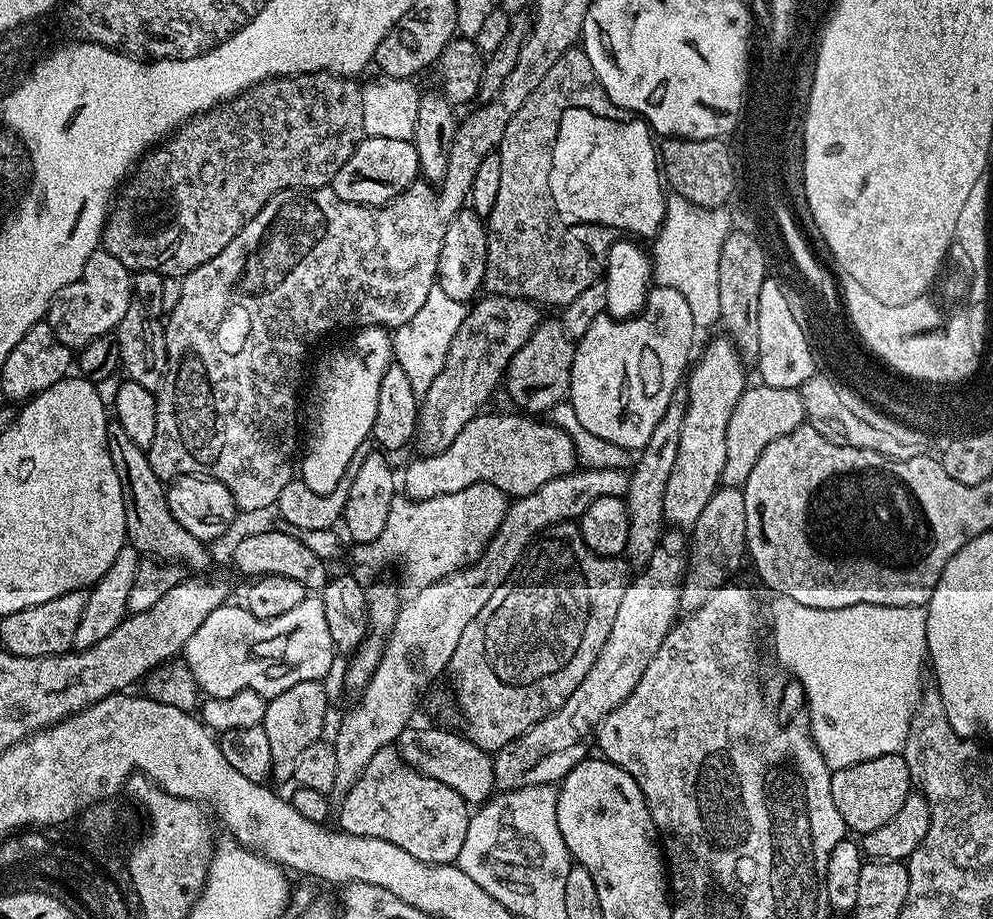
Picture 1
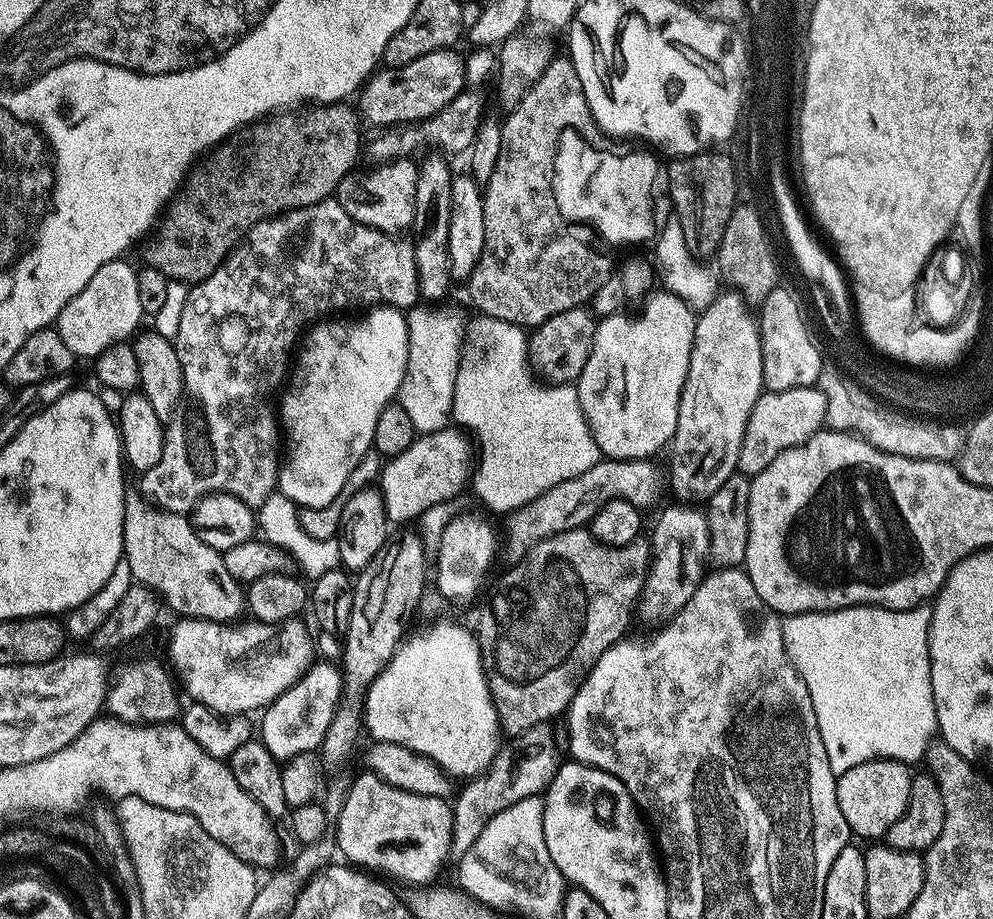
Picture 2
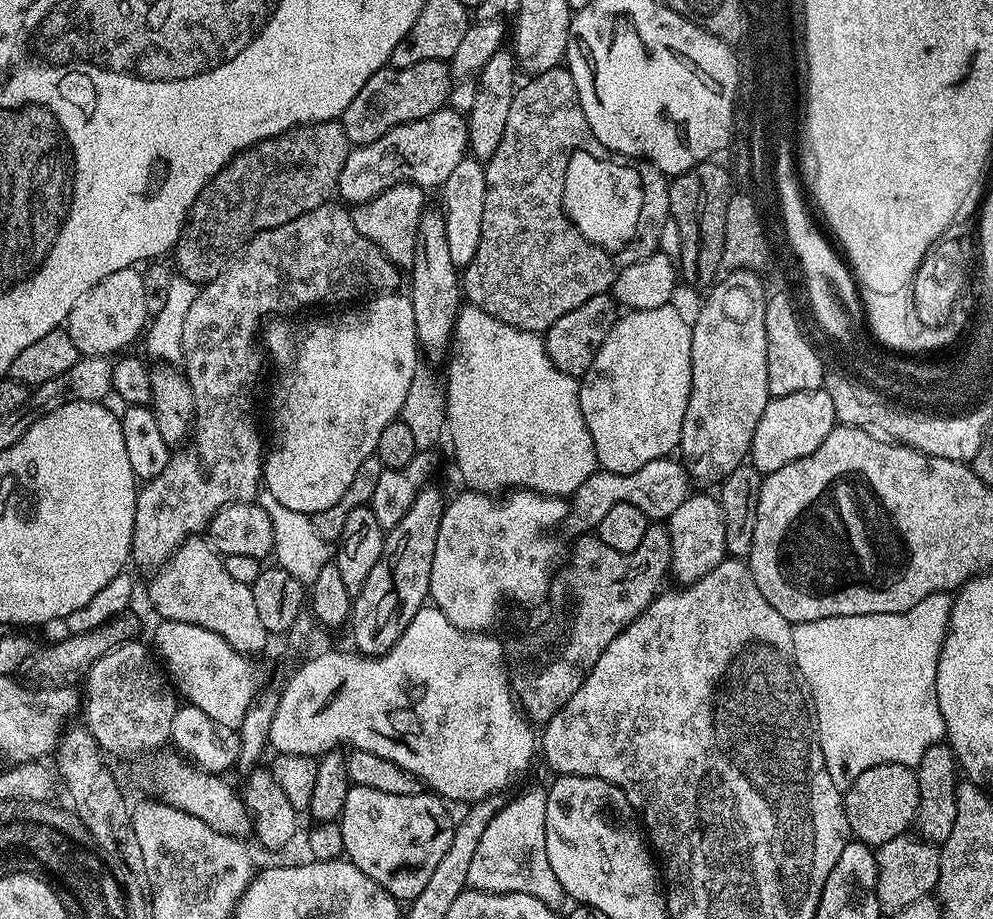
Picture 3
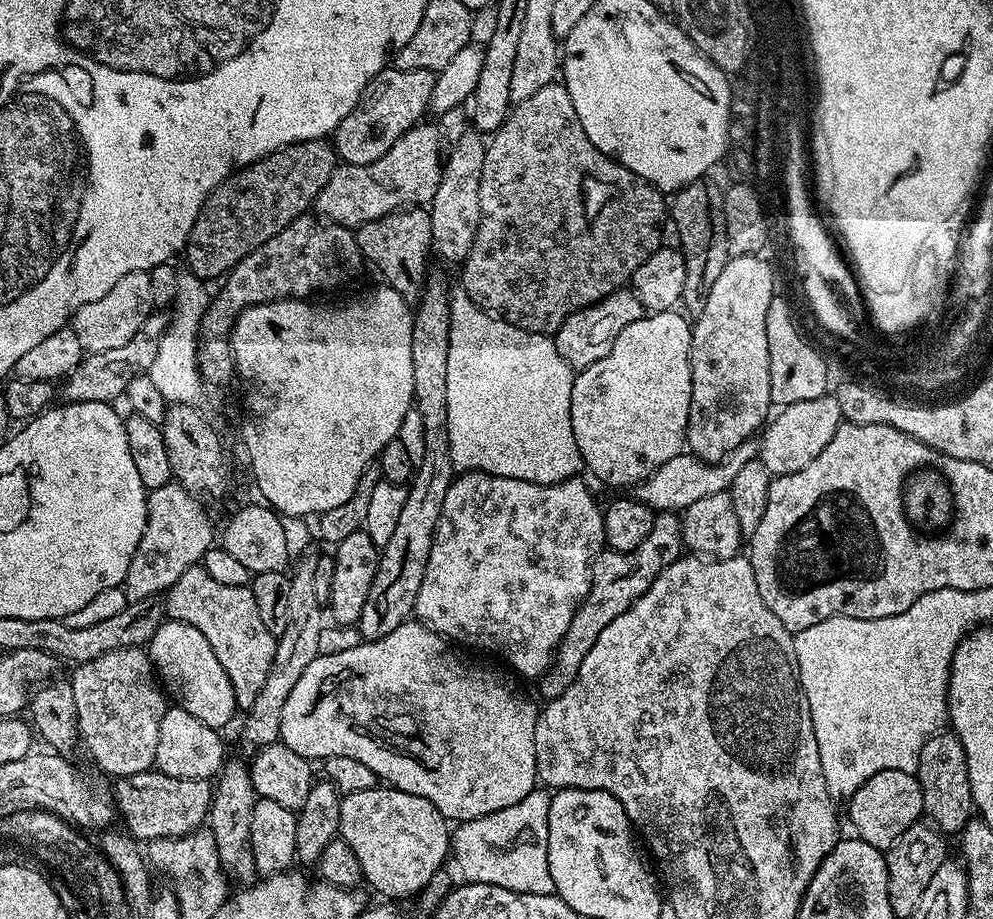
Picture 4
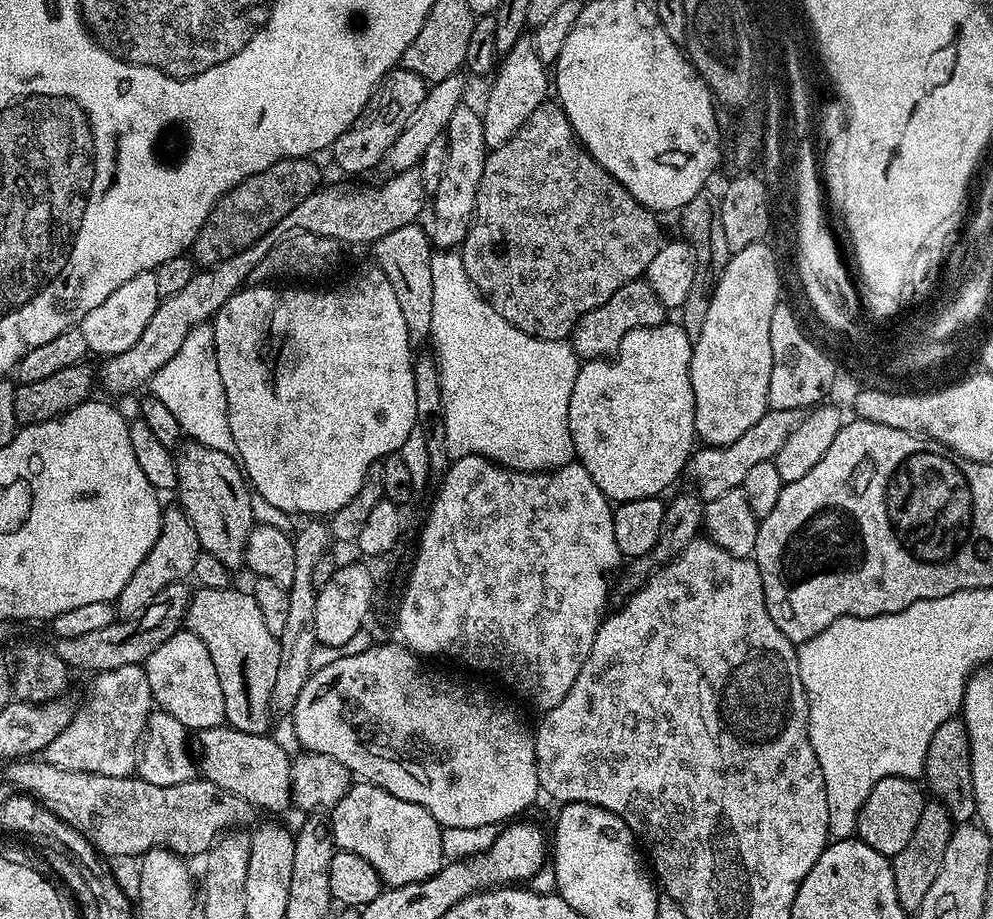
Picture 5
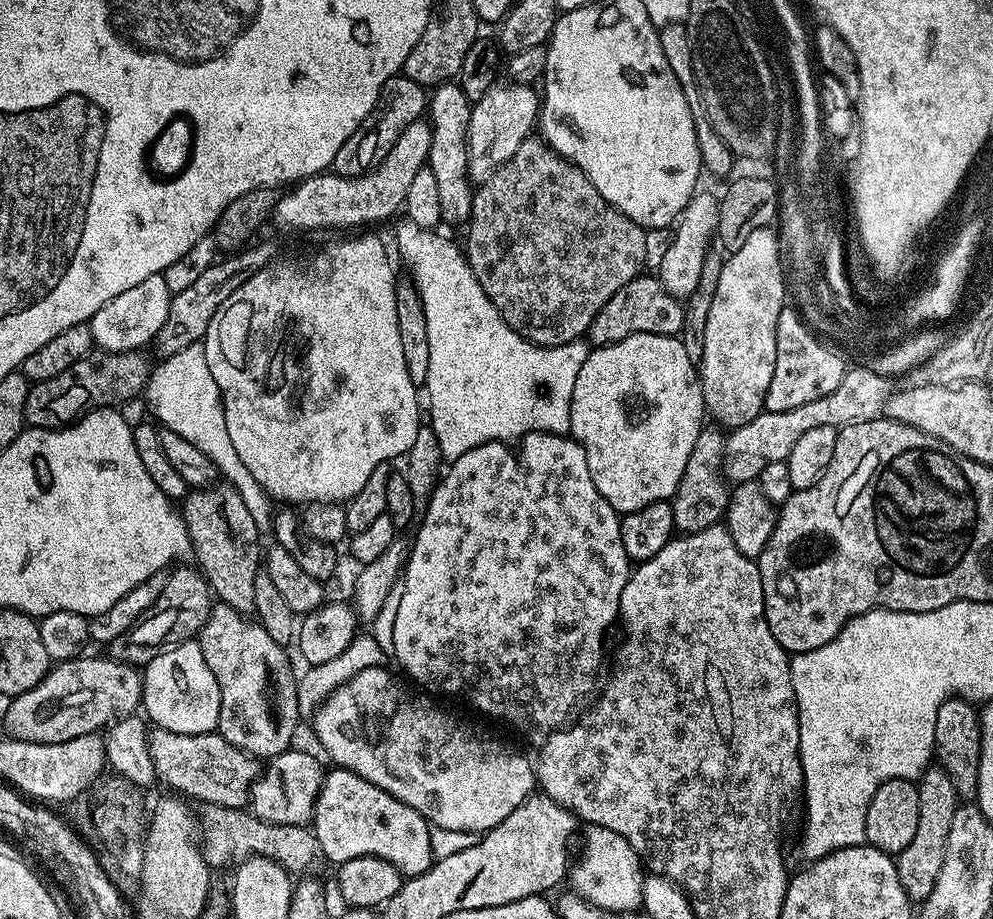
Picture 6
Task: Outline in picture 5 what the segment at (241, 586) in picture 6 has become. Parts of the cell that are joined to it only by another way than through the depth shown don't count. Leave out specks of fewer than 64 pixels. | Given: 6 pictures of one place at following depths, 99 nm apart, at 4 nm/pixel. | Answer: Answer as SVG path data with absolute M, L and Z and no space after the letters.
M188 442L175 453L174 459L175 491L180 492L178 504L188 515L190 527L198 534L201 549L213 555L229 570L235 570L236 567L239 569L244 562L244 543L254 527L252 519L254 496L237 457L195 442Z

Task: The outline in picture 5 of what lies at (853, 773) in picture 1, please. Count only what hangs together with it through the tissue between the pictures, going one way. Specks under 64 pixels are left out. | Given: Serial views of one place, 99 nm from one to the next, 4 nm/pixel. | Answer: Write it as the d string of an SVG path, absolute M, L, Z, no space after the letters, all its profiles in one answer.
M887 776L879 780L874 790L870 790L856 819L855 835L858 839L866 846L878 850L878 854L889 858L906 850L906 842L914 838L918 818L922 818L926 803L925 793L922 788L920 793L919 787L921 785L916 780L908 780L905 776Z

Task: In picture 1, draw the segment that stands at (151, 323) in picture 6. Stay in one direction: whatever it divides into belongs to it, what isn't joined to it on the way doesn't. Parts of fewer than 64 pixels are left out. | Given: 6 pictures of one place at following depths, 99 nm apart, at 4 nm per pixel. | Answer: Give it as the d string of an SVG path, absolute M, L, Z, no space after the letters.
M98 250L86 262L82 274L70 286L62 289L48 307L46 323L52 327L58 342L79 350L94 338L107 336L122 322L122 314L134 302L133 273L114 254Z

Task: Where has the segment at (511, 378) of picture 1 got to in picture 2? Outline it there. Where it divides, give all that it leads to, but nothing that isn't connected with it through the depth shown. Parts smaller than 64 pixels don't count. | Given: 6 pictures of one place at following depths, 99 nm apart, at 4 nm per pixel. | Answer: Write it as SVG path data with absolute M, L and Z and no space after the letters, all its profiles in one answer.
M584 306L554 314L554 318L537 324L528 336L528 363L533 373L549 385L572 384L579 380L586 358L590 358L596 325L593 313Z

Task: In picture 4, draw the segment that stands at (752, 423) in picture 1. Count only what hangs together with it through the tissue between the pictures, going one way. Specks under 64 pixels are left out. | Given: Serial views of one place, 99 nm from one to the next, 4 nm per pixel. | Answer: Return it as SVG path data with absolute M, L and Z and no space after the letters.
M832 394L819 396L810 402L785 404L777 412L780 413L777 416L775 413L767 421L758 440L758 459L773 477L794 474L810 466L810 462L814 462L814 458L818 458L822 450L826 450L830 438L834 438L834 434L842 423L841 408L838 406L835 395Z

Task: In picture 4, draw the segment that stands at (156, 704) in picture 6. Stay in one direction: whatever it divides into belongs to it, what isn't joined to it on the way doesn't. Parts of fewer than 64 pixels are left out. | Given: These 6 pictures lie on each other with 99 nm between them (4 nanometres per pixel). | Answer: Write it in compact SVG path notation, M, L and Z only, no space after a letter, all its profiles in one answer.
M165 619L163 623L157 626L152 641L146 645L156 676L170 693L171 699L176 699L173 701L179 707L186 709L198 722L224 730L231 722L232 715L237 715L238 712L236 695L228 682L226 670L222 670L218 658L214 658L210 642L206 642L206 638L202 638L202 634L194 630L194 626L169 619Z

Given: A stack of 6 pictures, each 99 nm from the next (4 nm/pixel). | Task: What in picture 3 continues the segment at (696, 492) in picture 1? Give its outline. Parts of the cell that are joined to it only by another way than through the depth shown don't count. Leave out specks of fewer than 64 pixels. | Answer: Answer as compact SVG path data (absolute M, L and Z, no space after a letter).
M732 270L729 276L717 279L704 305L692 324L692 389L682 418L678 456L693 481L719 485L739 464L749 459L754 430L762 410L769 402L766 378L766 291L757 273L752 270Z

